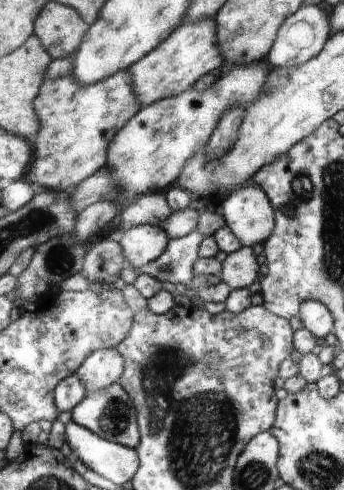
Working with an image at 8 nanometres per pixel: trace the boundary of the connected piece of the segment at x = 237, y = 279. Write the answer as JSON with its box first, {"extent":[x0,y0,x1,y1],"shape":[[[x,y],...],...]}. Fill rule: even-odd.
{"extent":[218,246,260,289],"shape":[[[242,246],[238,251],[228,254],[223,261],[223,271],[218,275],[232,289],[247,288],[258,281],[260,264],[256,261],[254,250]]]}

